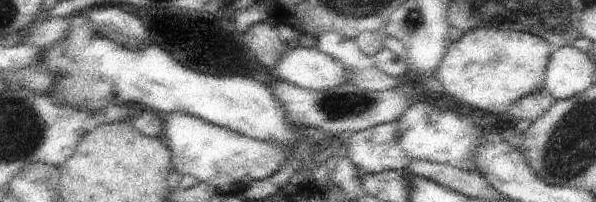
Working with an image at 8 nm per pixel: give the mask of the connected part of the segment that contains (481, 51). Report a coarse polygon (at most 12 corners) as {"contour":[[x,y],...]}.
{"contour":[[480,27],[450,44],[446,95],[500,114],[545,86],[538,35]]}

